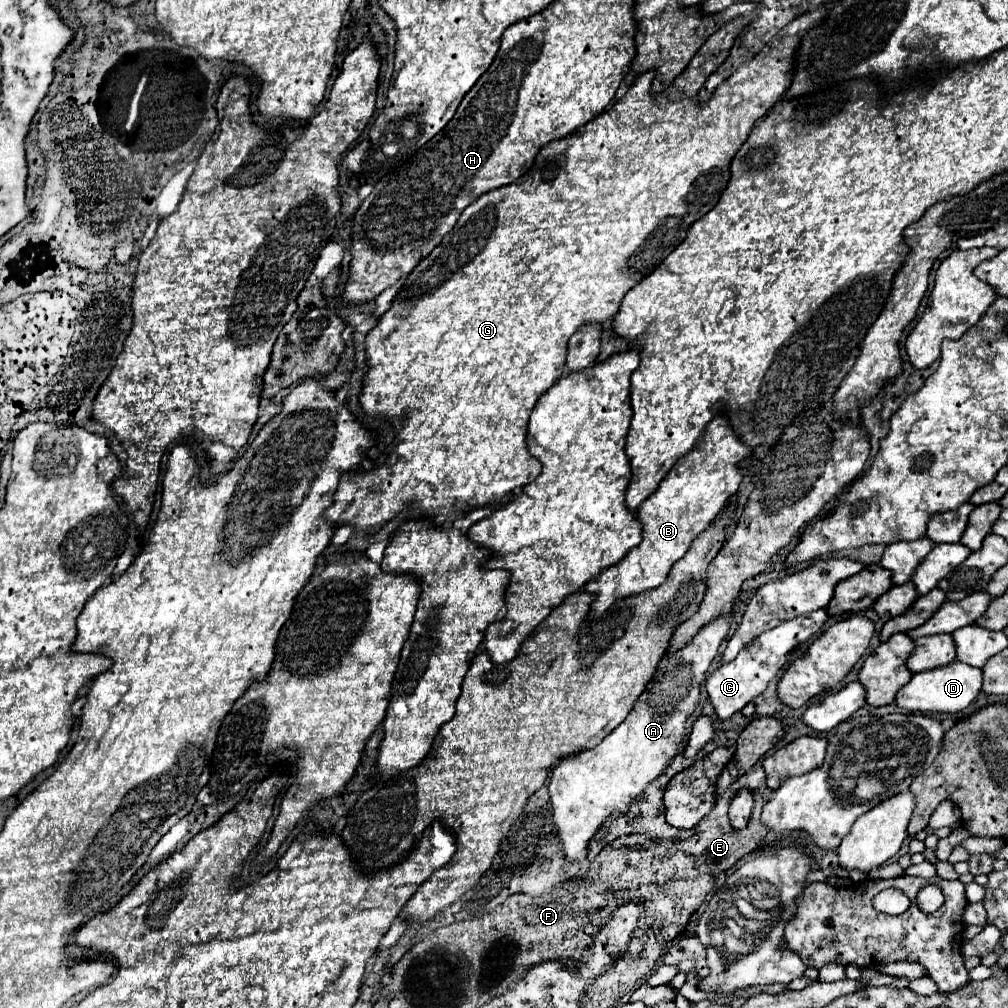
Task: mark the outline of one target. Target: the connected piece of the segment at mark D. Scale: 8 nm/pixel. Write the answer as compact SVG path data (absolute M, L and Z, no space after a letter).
M959 660L945 664L941 668L933 668L933 670L925 670L919 674L913 674L913 678L897 692L895 696L895 704L907 712L921 712L921 714L929 714L929 712L961 712L965 710L981 692L981 680L983 674L979 668L967 666Z

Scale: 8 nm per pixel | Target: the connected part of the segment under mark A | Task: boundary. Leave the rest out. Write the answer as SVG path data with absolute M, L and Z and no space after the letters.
M729 612L717 616L701 628L701 632L685 648L663 658L657 674L637 698L629 716L601 744L563 758L553 770L553 778L549 782L553 824L569 862L585 860L587 844L599 830L601 822L613 812L625 814L631 802L643 794L647 784L665 772L677 754L679 744L685 740L685 722L695 710L699 686L707 676L719 644L727 636L729 624Z

